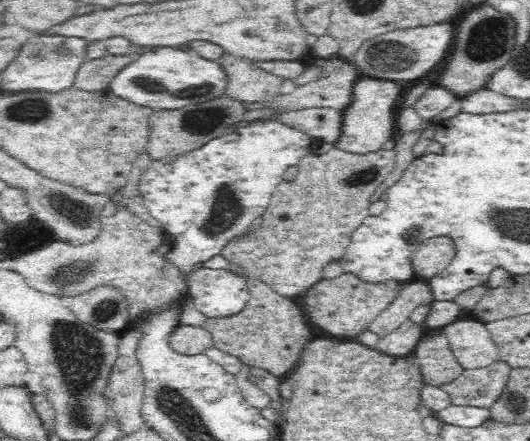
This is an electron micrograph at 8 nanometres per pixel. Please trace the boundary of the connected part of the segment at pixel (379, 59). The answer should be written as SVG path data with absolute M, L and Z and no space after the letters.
M449 24L395 30L363 43L354 56L355 66L359 69L359 74L366 73L371 78L415 80L445 61L451 50L451 42L453 42L453 26Z

